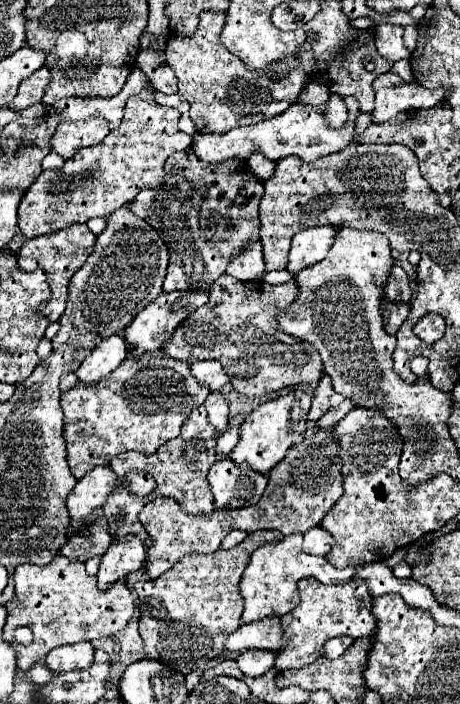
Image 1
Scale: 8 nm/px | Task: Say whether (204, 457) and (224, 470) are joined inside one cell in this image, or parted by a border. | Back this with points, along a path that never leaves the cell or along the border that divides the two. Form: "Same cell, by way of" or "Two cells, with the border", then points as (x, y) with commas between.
Two cells, with the border (214, 509), (213, 494), (210, 494), (210, 487), (208, 484), (207, 477), (210, 468), (213, 466), (213, 463), (216, 463), (216, 460)

